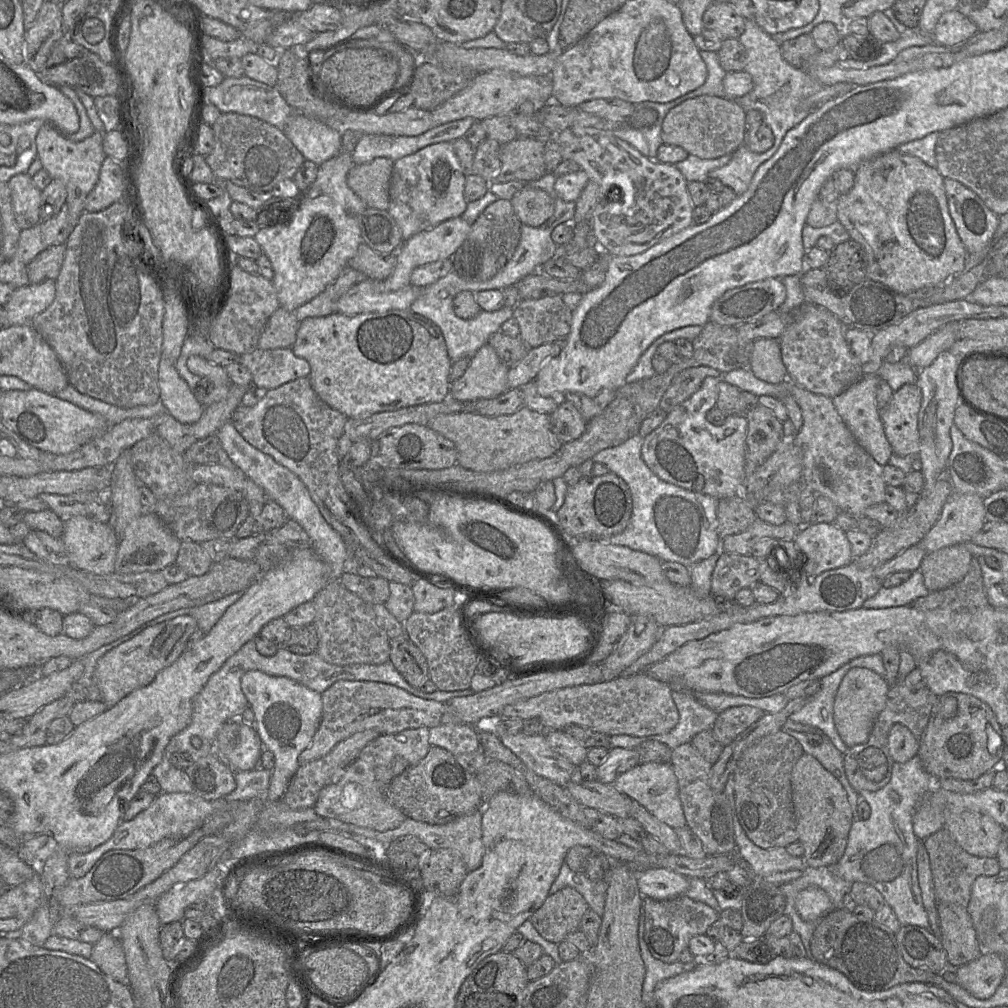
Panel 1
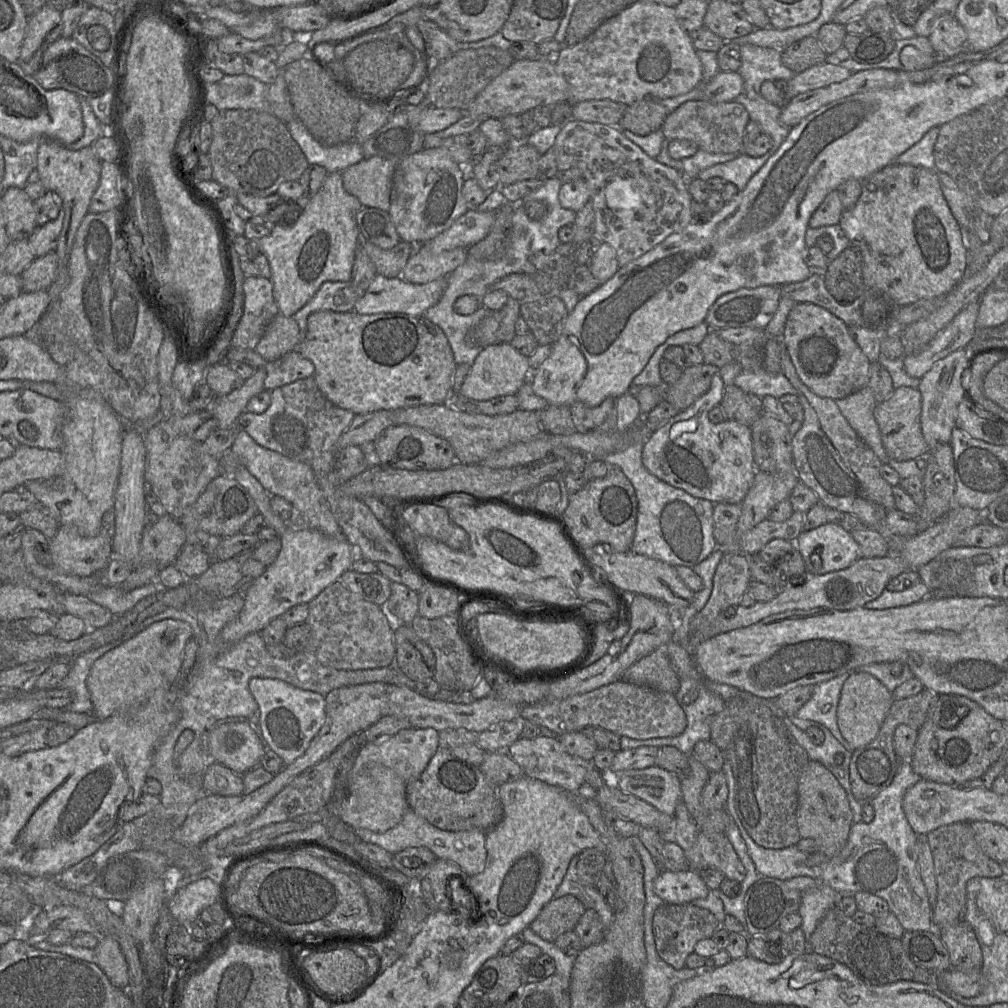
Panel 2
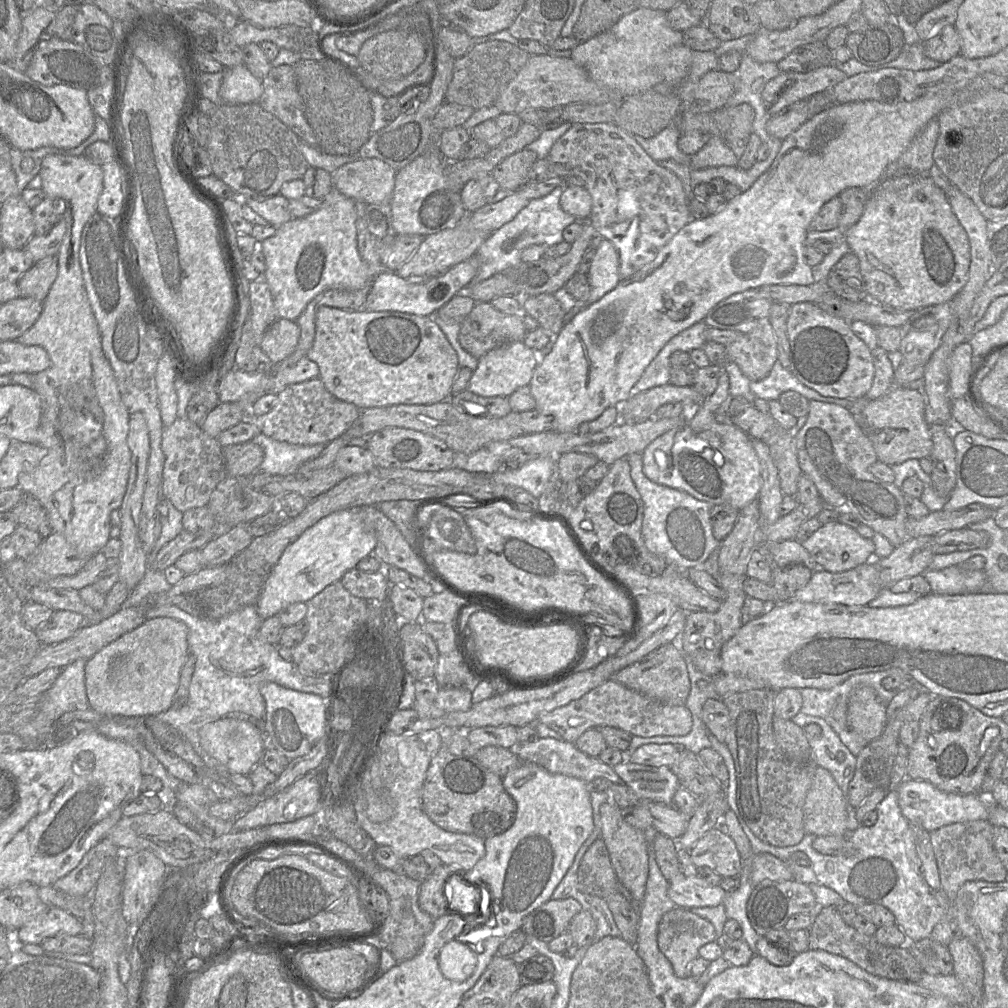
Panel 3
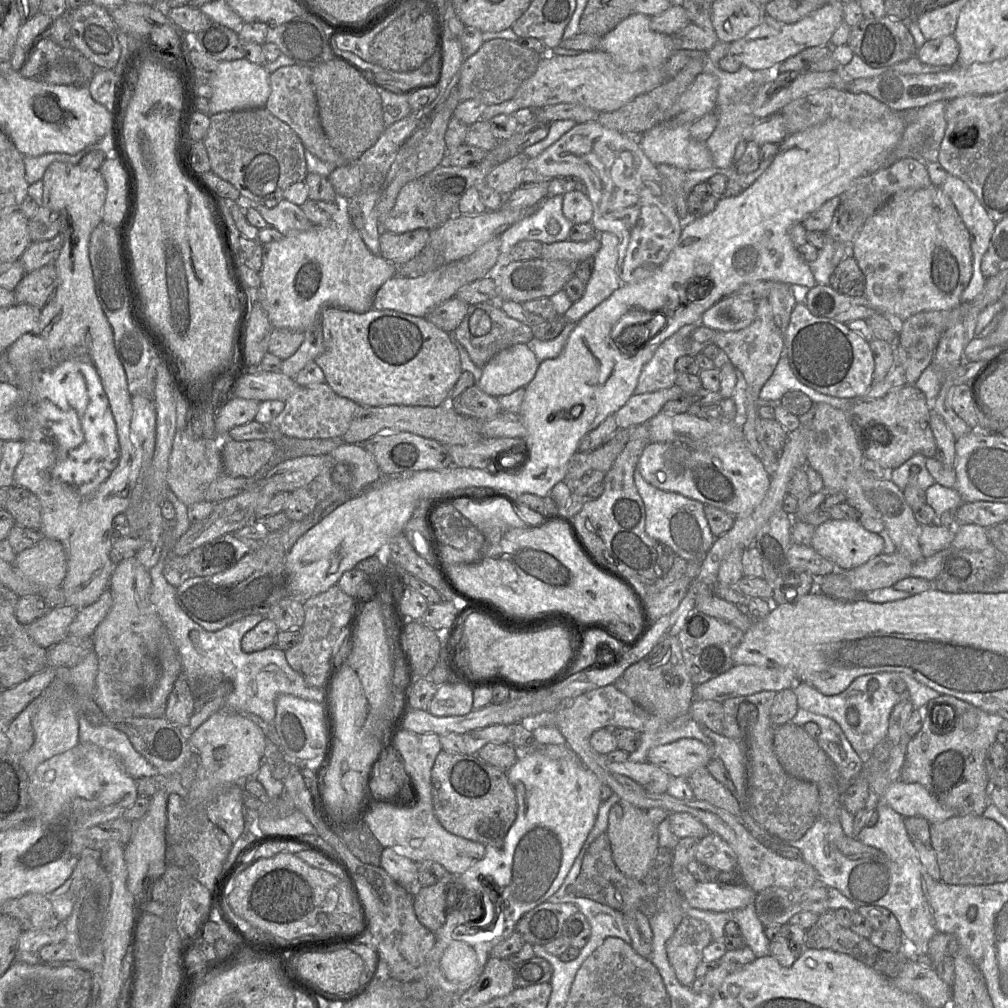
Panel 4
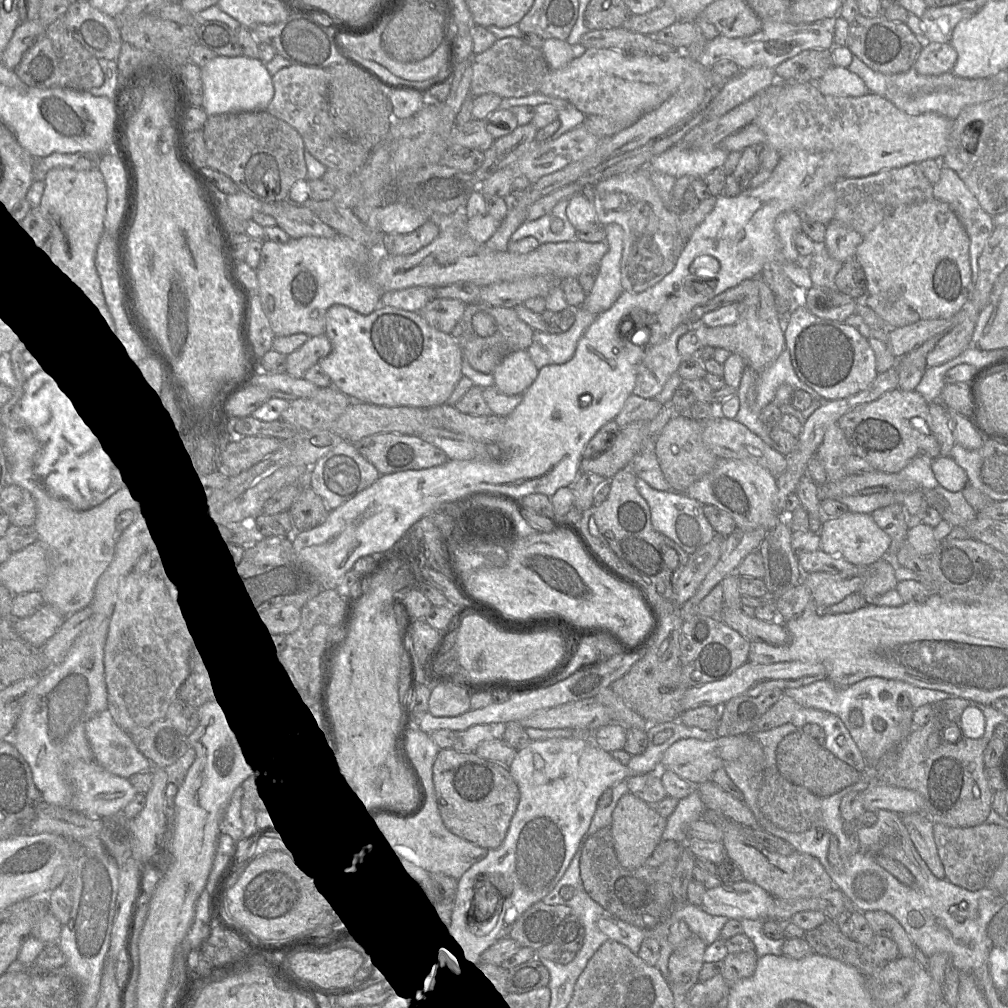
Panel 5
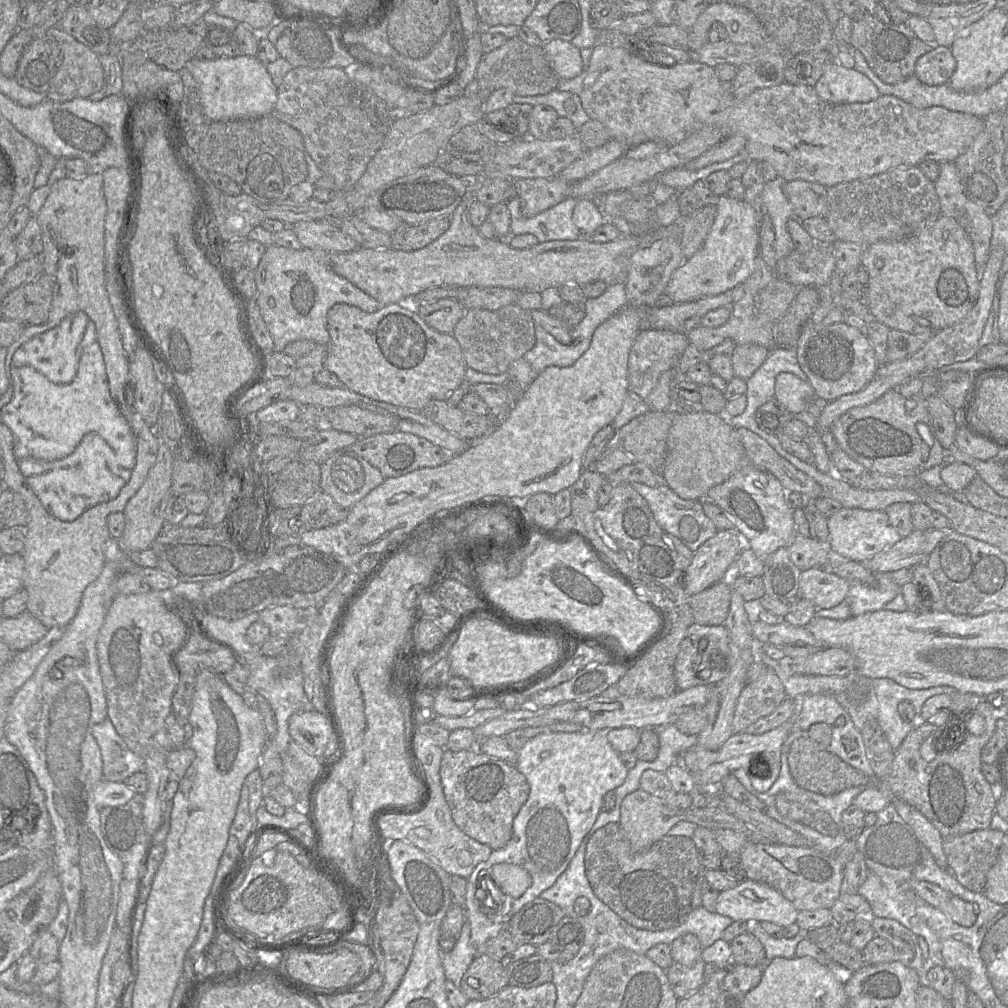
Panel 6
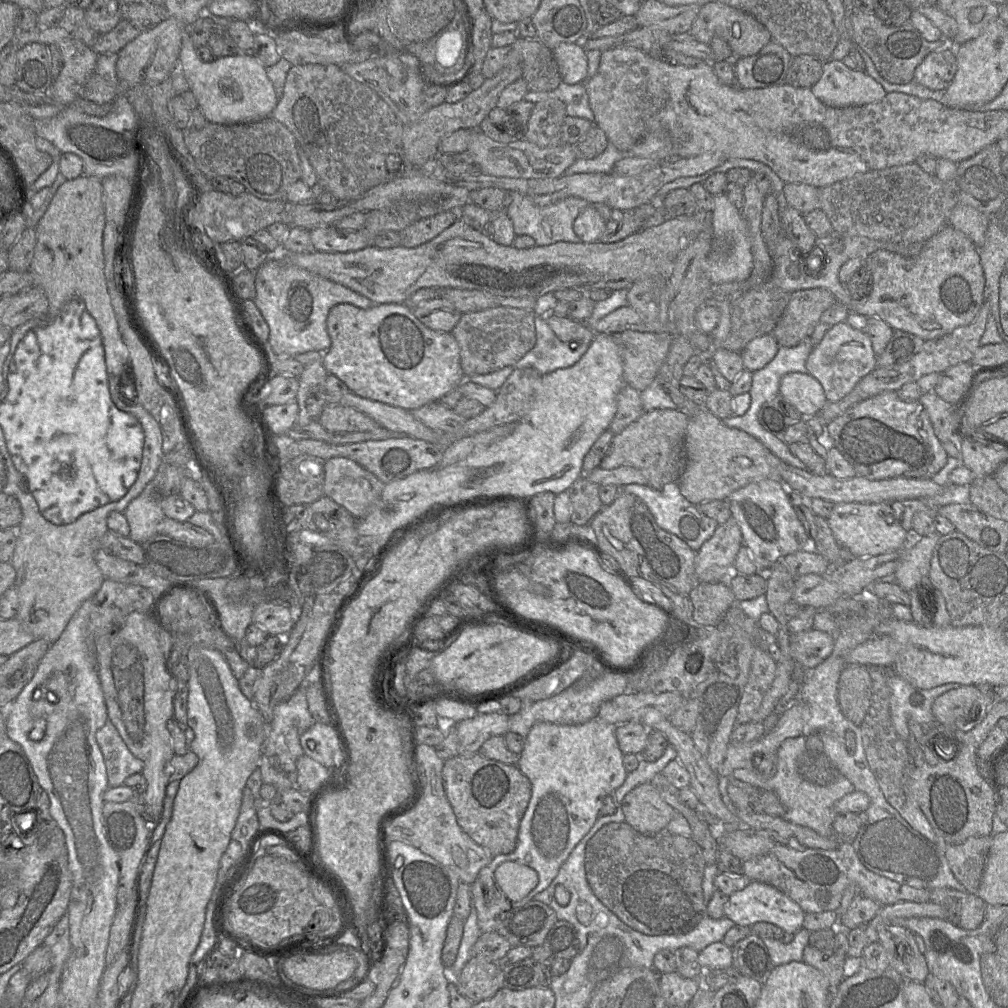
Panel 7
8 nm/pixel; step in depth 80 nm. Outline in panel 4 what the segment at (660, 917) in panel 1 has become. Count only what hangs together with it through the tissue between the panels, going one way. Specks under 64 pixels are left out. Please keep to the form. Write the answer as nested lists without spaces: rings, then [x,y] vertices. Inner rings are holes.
[[[684,915],[666,942],[668,960],[682,985],[692,986],[695,970],[703,961],[703,949],[712,941],[710,929],[704,921]]]

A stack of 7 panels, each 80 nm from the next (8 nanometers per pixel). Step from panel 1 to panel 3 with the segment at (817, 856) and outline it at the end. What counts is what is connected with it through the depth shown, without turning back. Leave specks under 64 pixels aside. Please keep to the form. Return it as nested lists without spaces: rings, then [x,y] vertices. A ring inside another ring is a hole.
[[[816,766],[803,807],[805,834],[815,836],[847,835],[845,798],[830,772]]]

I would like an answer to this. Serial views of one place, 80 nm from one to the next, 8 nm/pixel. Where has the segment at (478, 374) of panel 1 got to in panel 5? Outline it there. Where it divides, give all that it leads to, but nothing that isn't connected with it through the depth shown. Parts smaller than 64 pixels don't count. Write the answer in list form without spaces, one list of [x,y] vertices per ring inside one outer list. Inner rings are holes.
[[[527,350],[507,355],[494,369],[494,386],[507,395],[523,394],[537,378],[539,369]]]

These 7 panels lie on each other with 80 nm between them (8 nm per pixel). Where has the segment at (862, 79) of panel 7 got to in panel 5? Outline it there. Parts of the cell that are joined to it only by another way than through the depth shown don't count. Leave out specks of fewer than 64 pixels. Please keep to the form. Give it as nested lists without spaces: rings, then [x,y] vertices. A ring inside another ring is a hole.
[[[836,65],[830,68],[816,84],[826,95],[860,97],[870,93],[865,82],[857,74]]]

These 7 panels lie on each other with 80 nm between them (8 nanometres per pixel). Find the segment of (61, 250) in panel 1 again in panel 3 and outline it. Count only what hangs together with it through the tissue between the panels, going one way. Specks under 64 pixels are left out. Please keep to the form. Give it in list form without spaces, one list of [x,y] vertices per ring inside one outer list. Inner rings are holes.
[[[48,256],[35,262],[17,281],[20,297],[44,301],[57,273],[57,256]]]

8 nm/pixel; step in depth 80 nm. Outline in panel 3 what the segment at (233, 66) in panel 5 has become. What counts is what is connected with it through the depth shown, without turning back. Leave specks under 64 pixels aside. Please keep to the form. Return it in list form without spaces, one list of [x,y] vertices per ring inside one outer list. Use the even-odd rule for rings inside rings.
[[[244,64],[224,69],[219,90],[222,104],[257,103],[262,93],[262,80],[256,78]]]

